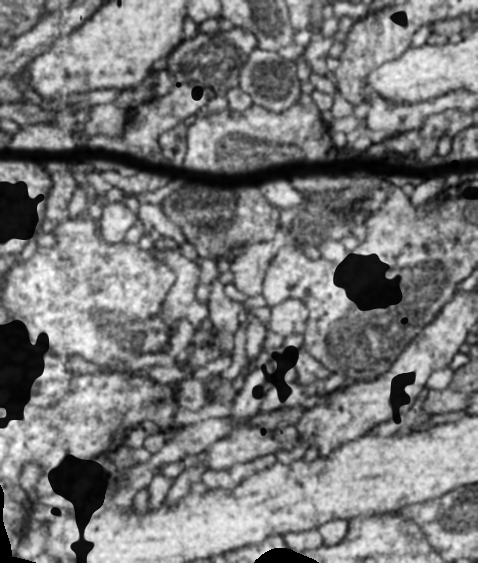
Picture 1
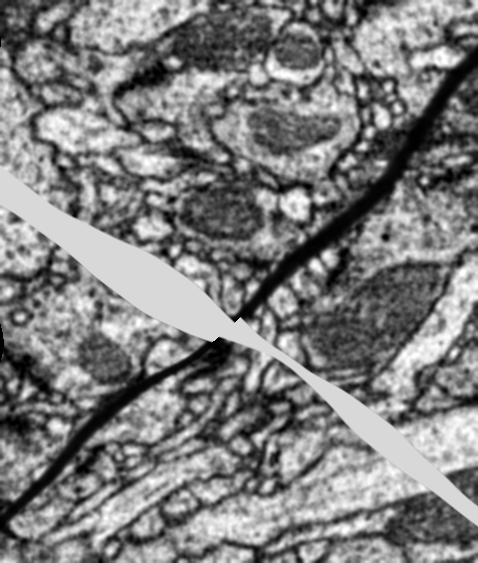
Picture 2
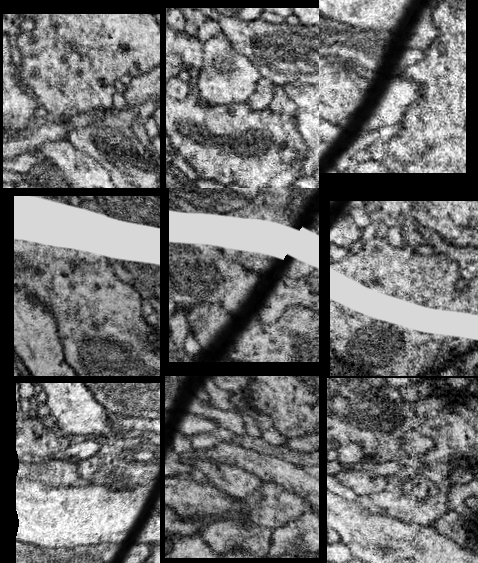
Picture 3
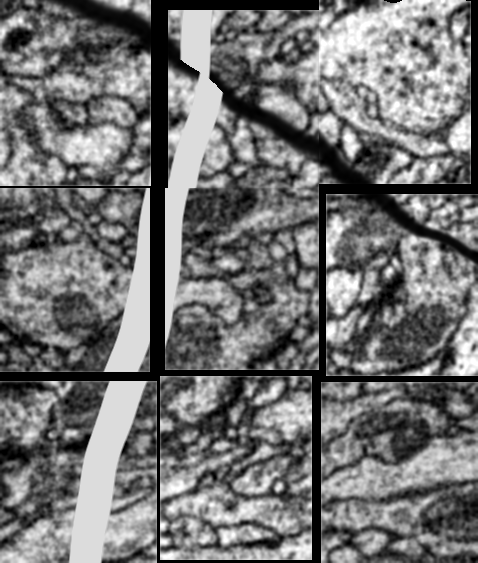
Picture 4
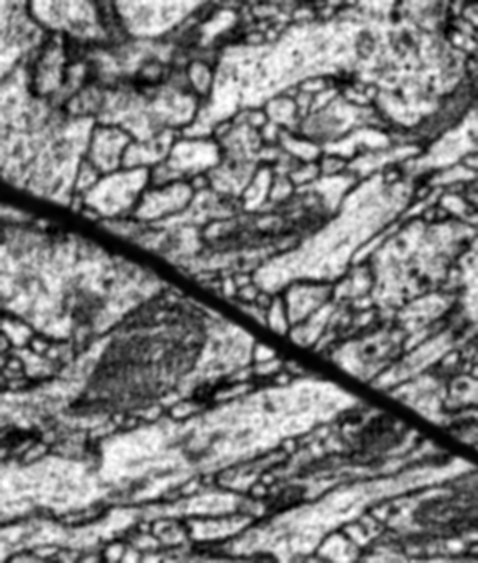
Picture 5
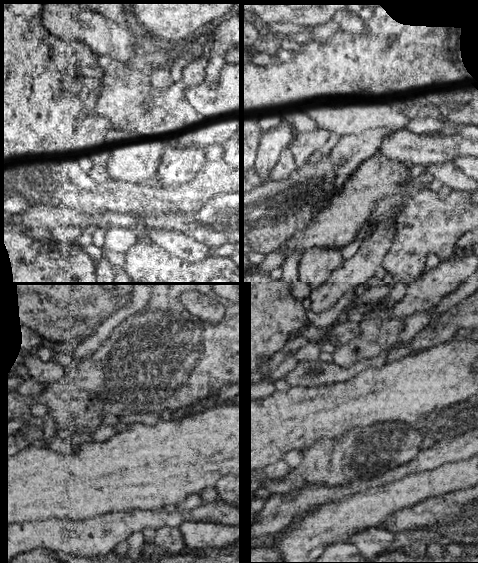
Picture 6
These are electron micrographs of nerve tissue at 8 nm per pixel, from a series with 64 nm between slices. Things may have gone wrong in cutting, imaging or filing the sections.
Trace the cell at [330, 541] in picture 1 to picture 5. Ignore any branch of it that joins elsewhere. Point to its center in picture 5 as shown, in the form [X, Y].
[363, 531]

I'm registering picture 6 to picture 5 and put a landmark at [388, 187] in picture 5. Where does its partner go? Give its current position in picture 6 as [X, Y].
[394, 160]

